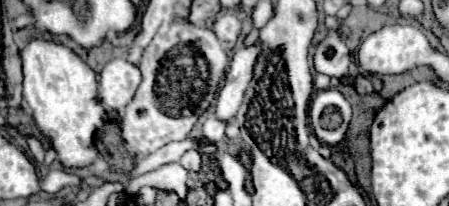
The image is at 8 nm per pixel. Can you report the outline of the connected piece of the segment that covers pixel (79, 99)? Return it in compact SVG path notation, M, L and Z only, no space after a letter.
M32 39L20 51L24 75L24 101L32 111L38 129L50 139L66 167L86 167L94 163L94 131L102 125L104 109L96 101L96 73L70 47L56 41Z

